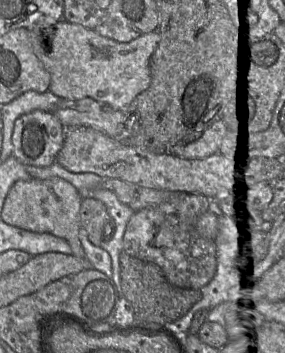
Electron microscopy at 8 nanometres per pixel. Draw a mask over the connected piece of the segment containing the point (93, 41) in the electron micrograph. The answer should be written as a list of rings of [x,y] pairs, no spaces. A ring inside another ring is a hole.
[[[62,19],[54,25],[52,42],[46,45],[47,50],[42,45],[42,38],[29,30],[32,51],[50,74],[49,91],[64,100],[92,98],[111,109],[128,110],[135,98],[150,86],[150,59],[159,42],[158,31],[142,34],[129,42],[118,42]]]

